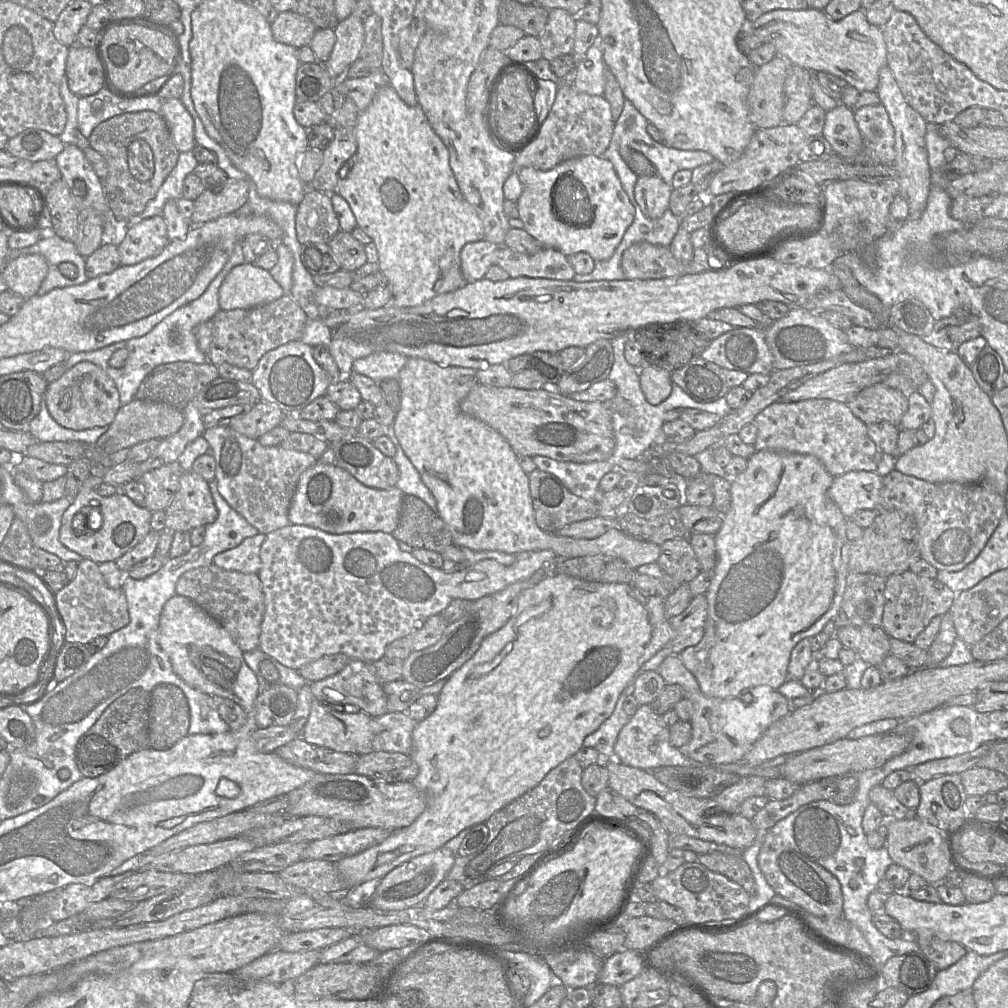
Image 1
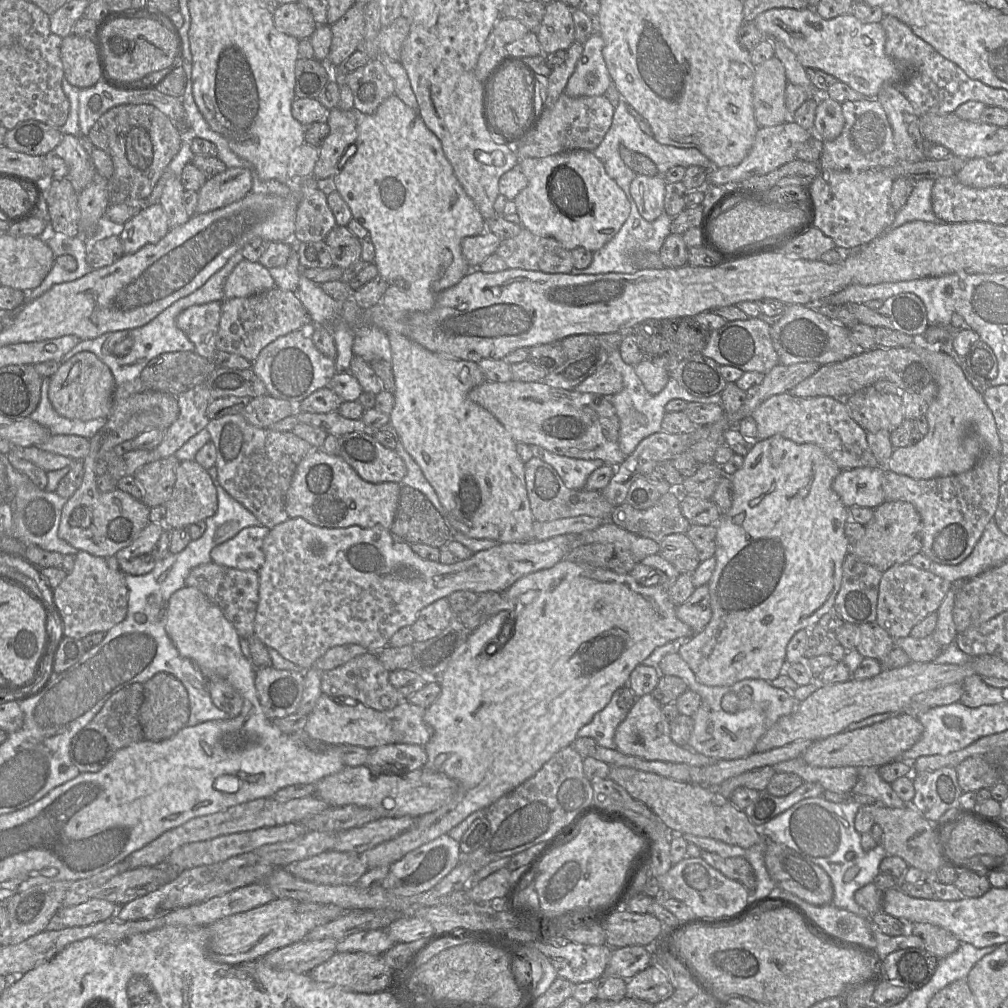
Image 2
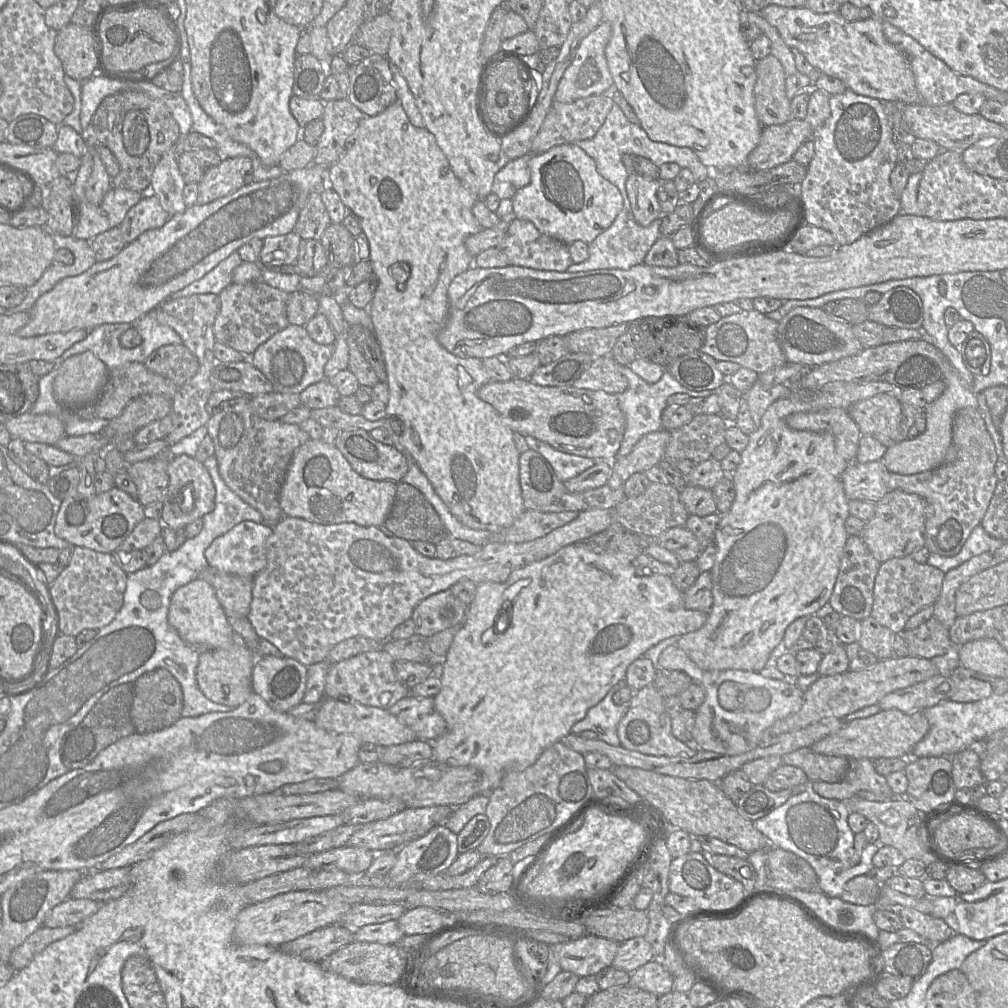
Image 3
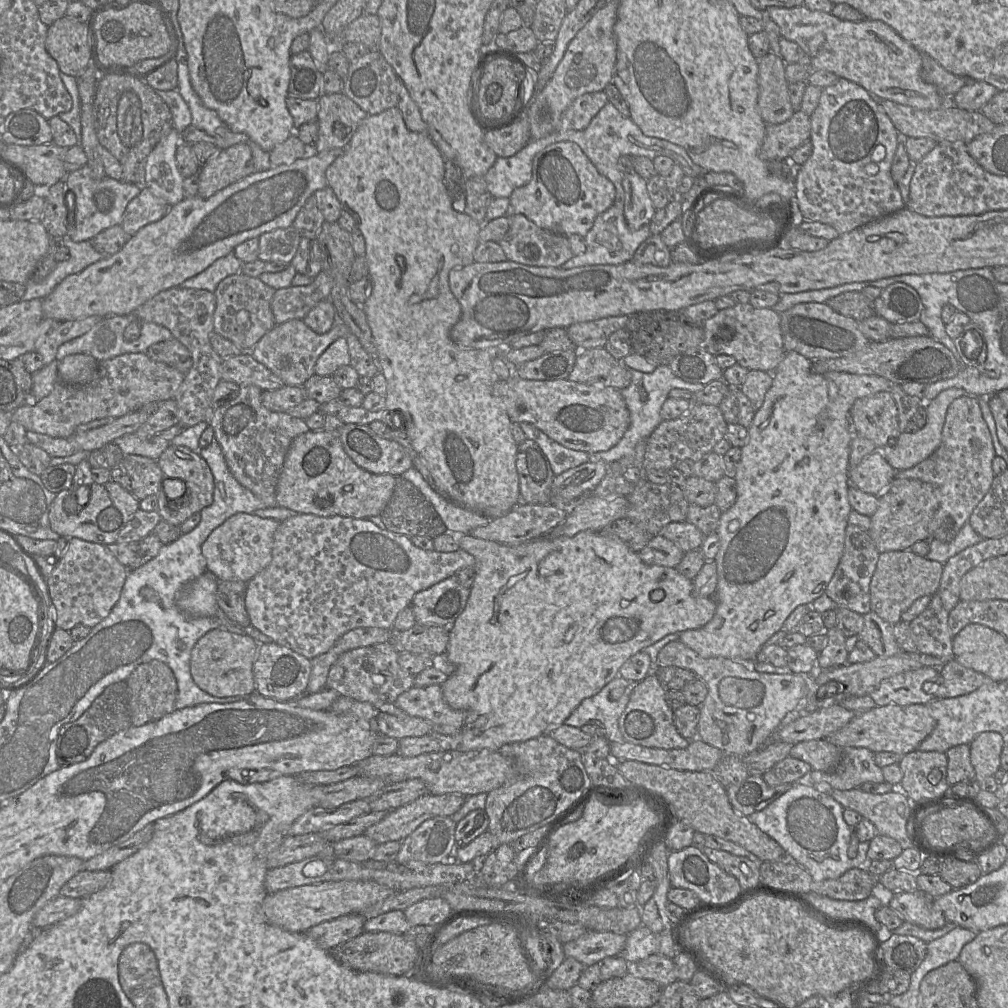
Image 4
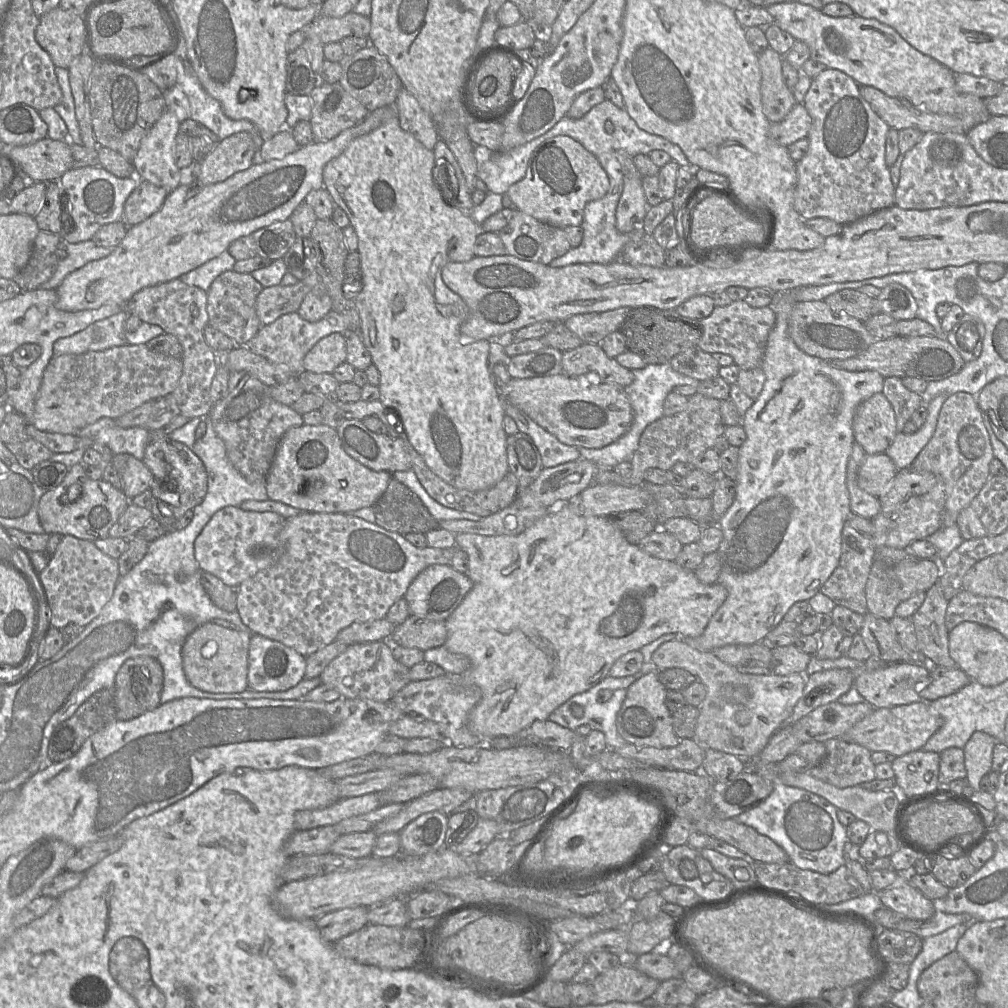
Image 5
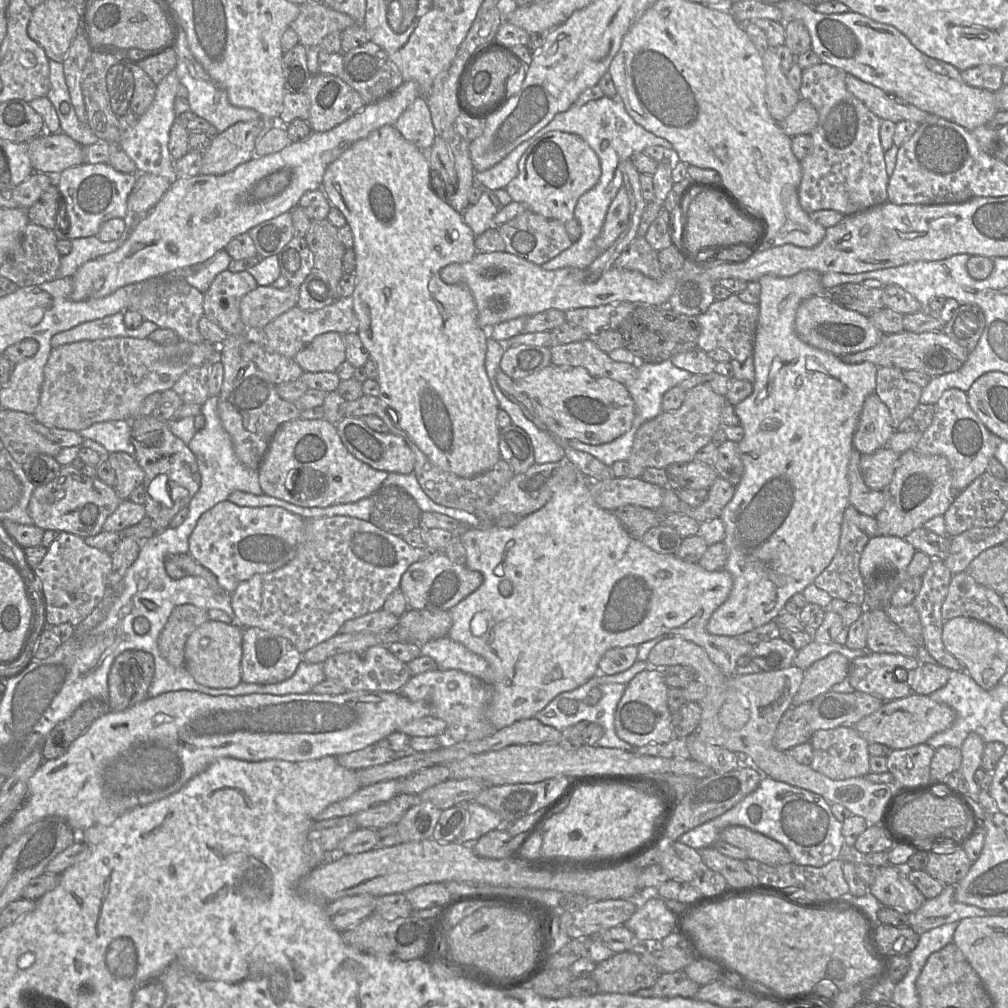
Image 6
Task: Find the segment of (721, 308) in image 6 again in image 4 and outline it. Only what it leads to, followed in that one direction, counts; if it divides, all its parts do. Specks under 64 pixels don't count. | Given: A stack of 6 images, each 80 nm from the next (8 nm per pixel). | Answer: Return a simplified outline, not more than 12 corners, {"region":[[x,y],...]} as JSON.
{"region":[[735,304],[703,322],[699,347],[773,373],[781,314]]}

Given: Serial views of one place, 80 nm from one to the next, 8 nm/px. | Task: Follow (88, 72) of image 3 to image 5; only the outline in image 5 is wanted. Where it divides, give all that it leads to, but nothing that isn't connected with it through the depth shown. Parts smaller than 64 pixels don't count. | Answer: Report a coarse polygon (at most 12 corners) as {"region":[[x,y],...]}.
{"region":[[60,6],[35,38],[56,67],[88,50],[83,18]]}

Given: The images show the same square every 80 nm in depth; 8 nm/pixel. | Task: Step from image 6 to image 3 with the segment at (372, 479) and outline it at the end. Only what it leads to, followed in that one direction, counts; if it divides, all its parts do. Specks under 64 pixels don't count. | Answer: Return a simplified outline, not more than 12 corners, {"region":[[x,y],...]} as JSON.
{"region":[[335,445],[296,449],[284,516],[384,526],[392,480],[358,474]]}

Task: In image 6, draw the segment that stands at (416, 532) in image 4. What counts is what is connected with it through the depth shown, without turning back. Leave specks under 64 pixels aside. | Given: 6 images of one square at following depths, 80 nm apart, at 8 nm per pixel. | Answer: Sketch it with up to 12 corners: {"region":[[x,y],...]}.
{"region":[[404,489],[374,494],[370,521],[402,537],[421,529],[421,509]]}

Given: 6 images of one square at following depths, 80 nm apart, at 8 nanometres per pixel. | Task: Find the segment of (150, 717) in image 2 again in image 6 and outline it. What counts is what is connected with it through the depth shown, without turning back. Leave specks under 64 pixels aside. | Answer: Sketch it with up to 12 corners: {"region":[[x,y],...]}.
{"region":[[126,650],[108,675],[111,711],[149,698],[150,653]]}

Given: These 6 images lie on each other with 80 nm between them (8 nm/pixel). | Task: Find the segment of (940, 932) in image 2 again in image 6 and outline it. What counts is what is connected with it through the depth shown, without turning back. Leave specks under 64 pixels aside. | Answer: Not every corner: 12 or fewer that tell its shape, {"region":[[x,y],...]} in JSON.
{"region":[[905,867],[877,869],[869,886],[882,906],[913,913],[927,900]]}

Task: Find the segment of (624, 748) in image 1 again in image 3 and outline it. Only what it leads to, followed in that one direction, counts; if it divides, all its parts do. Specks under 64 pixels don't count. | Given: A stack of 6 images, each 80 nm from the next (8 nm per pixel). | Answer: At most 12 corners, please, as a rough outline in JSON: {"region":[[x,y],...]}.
{"region":[[653,683],[634,694],[617,734],[645,755],[692,757]]}

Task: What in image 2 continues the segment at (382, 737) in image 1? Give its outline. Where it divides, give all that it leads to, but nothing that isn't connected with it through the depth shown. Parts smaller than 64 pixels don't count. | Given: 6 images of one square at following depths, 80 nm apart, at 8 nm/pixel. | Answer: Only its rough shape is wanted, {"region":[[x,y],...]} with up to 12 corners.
{"region":[[402,700],[385,712],[397,743],[425,746],[425,709]]}

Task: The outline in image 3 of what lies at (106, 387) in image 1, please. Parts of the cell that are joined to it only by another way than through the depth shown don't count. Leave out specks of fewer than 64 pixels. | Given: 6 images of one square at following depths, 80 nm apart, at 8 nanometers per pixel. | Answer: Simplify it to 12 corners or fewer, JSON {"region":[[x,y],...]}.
{"region":[[92,352],[62,362],[56,400],[75,408],[95,401],[109,378]]}

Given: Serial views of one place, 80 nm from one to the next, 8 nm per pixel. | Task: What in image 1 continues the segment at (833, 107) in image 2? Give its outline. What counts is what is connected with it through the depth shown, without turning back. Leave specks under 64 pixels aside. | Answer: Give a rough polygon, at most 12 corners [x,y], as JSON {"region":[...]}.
{"region":[[853,111],[826,112],[822,136],[833,152],[854,162],[863,138]]}

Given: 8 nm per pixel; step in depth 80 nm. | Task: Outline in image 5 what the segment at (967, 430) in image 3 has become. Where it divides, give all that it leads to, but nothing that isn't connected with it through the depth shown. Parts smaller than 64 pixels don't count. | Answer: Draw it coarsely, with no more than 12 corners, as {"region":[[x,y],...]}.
{"region":[[976,396],[943,403],[909,469],[942,479],[942,526],[990,477],[990,434]]}

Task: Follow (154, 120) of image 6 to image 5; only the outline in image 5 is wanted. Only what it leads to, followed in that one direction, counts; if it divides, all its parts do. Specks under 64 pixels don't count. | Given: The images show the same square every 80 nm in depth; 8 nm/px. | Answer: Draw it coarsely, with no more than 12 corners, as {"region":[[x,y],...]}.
{"region":[[167,108],[141,140],[135,176],[171,192],[179,121]]}

